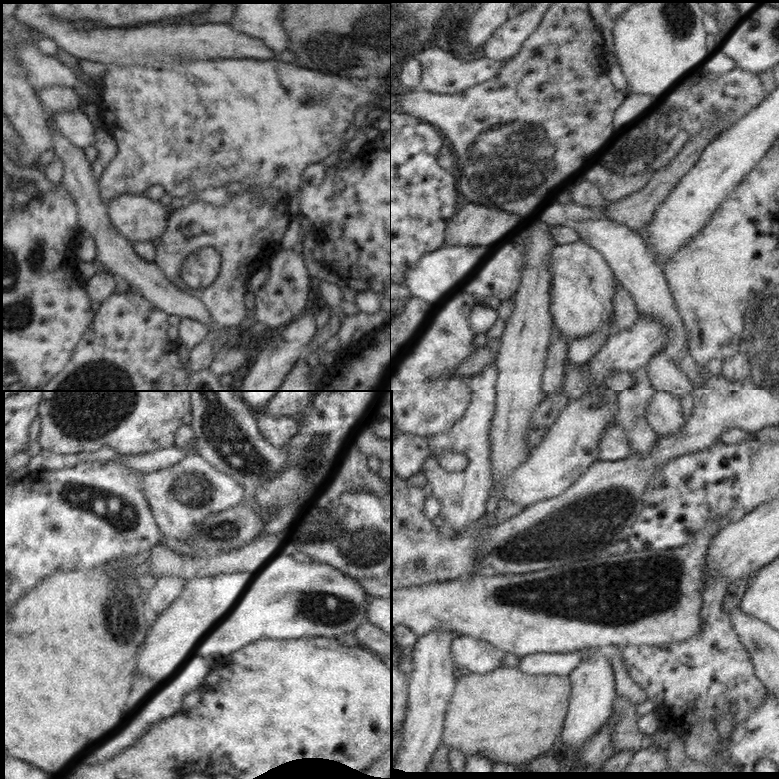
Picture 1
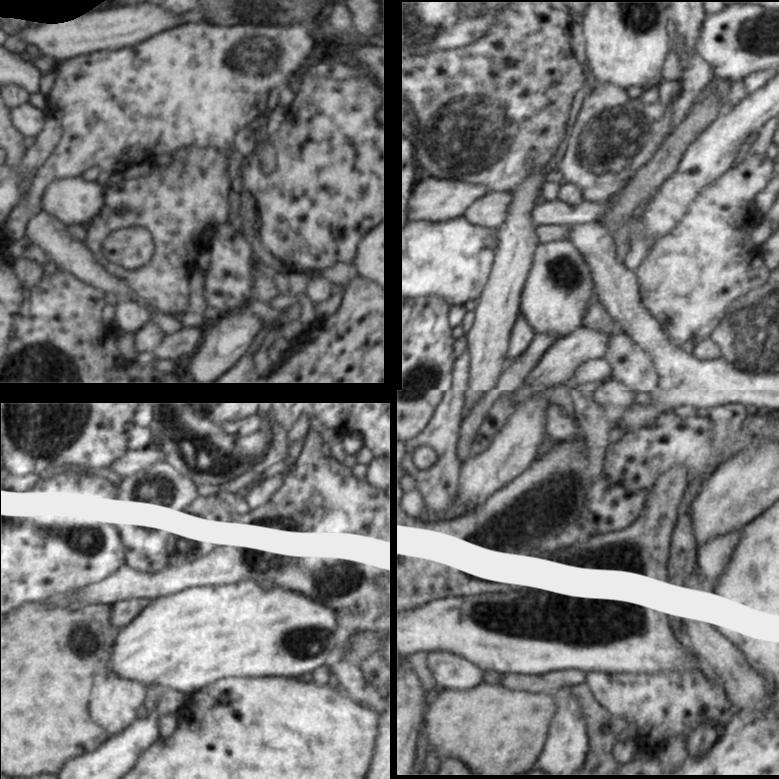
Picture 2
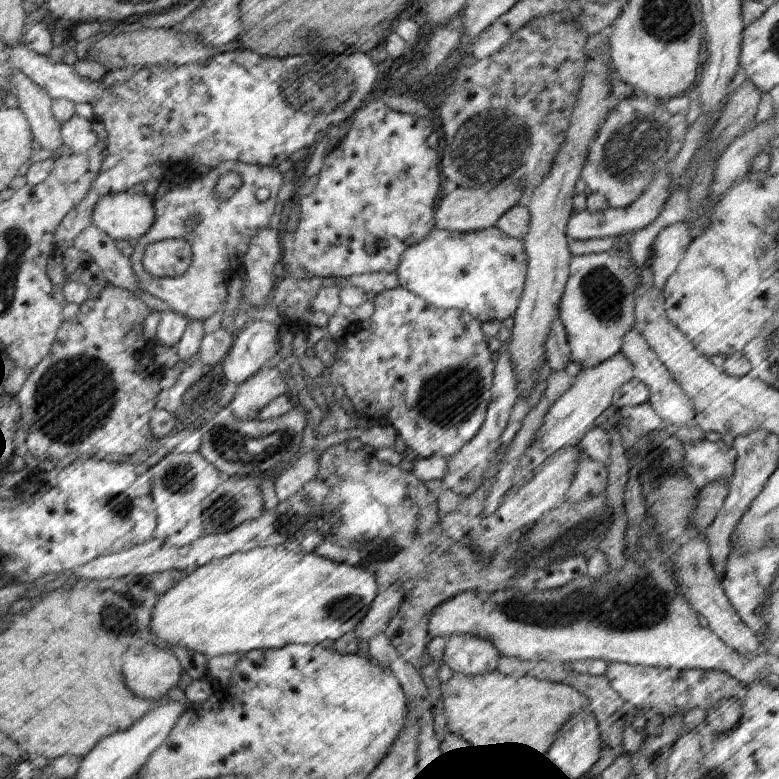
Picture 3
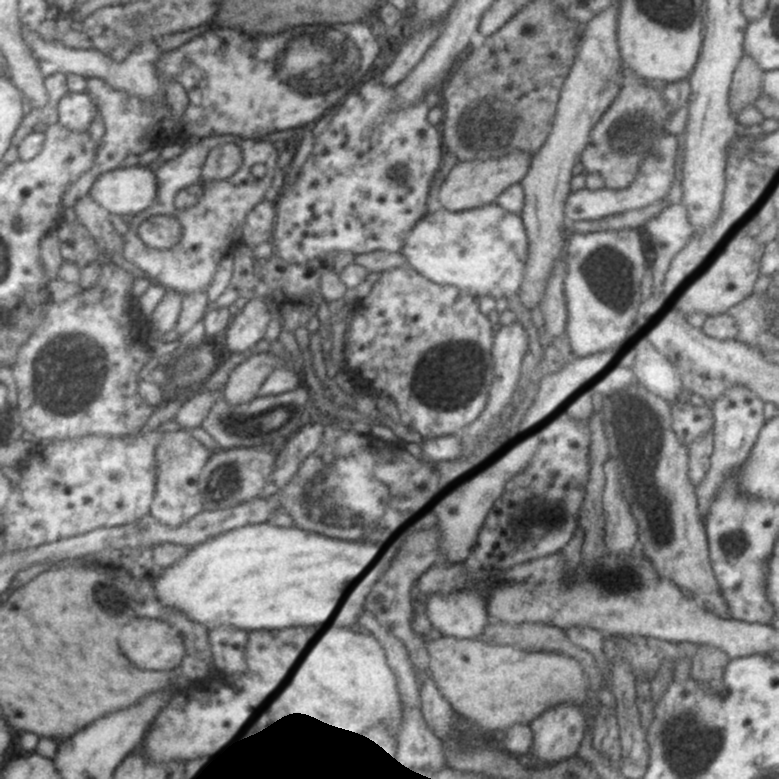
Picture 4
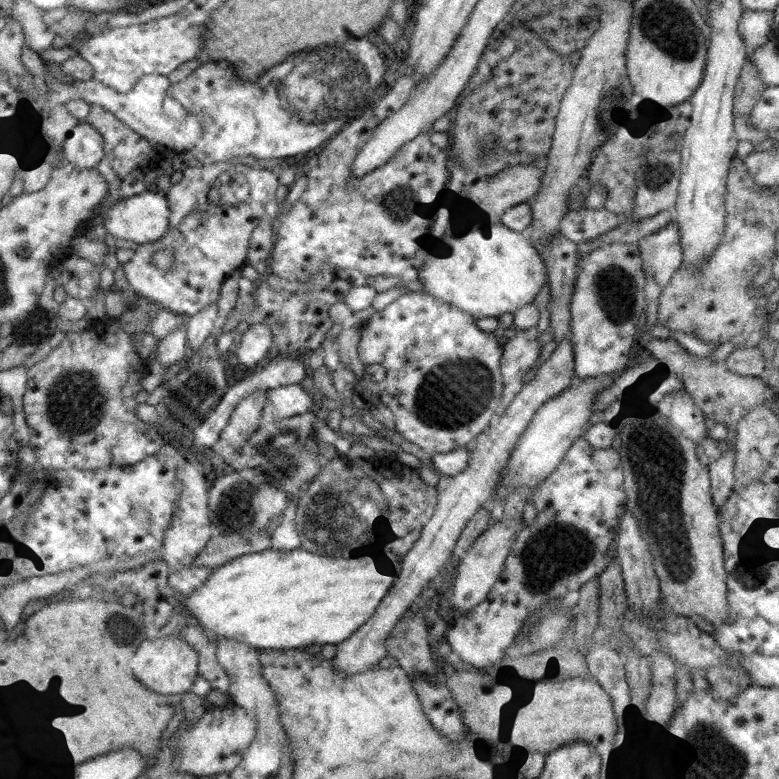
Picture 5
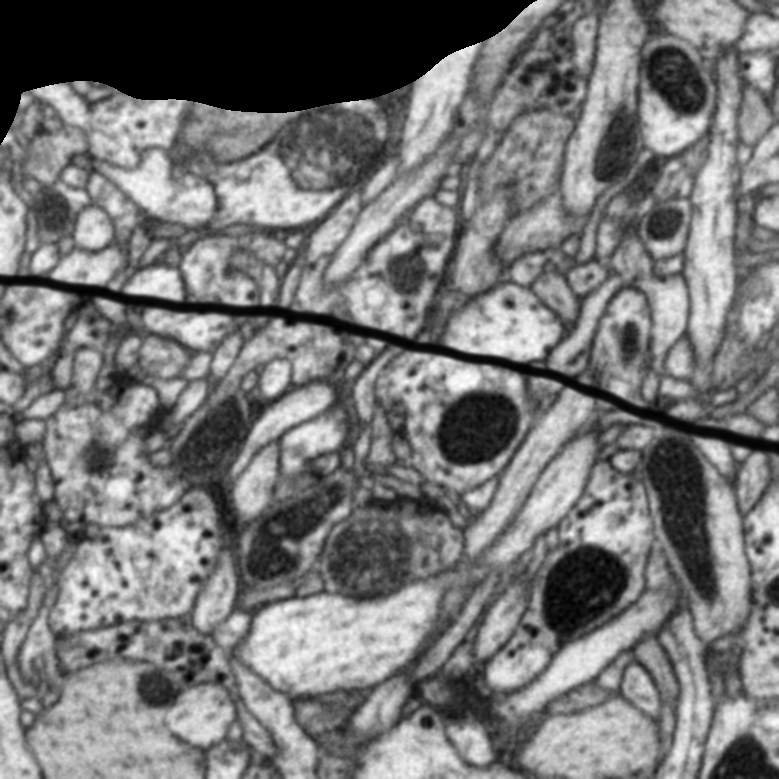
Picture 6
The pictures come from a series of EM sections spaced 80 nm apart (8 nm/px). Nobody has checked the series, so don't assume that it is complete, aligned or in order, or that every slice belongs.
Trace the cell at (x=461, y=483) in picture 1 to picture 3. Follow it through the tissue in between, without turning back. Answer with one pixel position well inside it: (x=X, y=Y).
(x=477, y=455)

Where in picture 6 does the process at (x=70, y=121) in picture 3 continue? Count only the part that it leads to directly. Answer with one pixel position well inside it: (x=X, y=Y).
(x=93, y=230)

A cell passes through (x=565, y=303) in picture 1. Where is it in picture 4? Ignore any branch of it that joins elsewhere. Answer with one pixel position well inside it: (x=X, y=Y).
(x=602, y=271)

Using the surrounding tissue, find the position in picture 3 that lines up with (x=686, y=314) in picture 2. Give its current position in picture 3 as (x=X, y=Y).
(x=712, y=331)

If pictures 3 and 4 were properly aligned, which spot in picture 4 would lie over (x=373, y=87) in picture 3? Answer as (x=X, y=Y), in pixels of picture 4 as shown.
(x=370, y=63)

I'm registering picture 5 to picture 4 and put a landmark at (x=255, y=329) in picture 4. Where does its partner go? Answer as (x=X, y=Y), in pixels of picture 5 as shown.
(x=258, y=351)

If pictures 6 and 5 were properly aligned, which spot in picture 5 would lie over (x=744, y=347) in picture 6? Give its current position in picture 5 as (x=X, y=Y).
(x=733, y=298)

